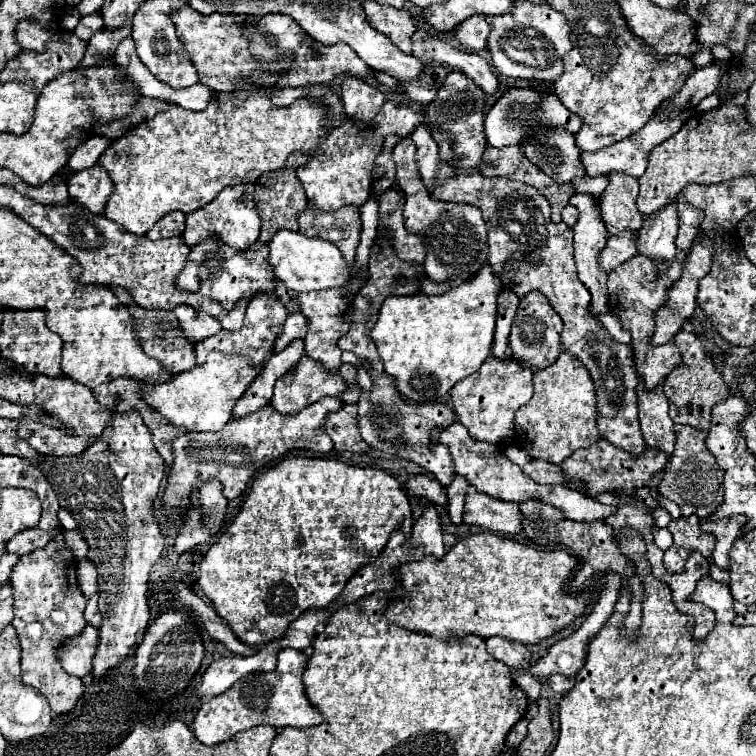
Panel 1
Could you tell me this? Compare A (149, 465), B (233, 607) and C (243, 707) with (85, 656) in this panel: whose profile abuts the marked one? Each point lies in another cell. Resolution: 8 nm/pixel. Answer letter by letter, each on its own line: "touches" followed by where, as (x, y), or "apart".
A: touches (95, 652)
B: apart
C: apart

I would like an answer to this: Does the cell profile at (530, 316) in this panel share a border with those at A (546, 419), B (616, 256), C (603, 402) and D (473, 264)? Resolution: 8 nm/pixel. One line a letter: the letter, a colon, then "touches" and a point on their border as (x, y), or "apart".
A: touches (551, 363)
B: apart
C: touches (554, 311)
D: apart

